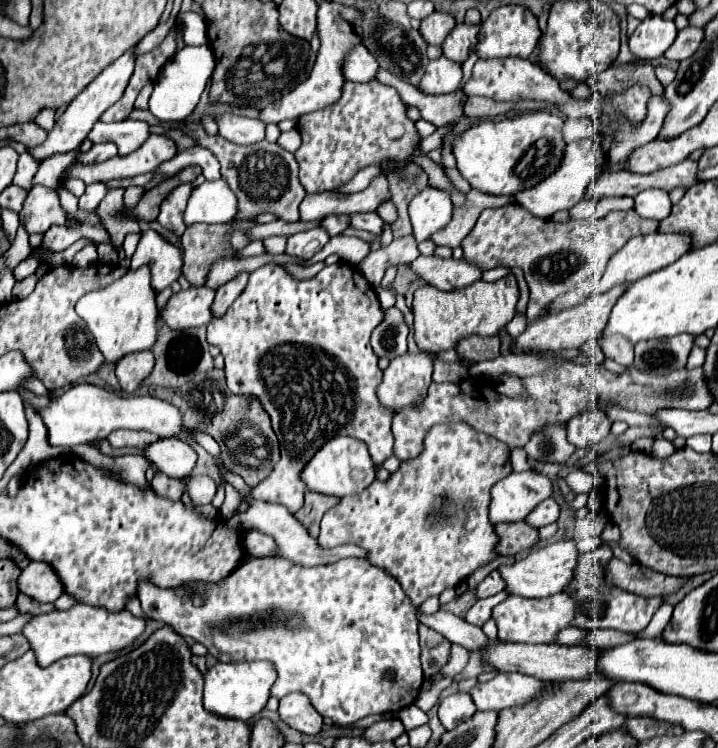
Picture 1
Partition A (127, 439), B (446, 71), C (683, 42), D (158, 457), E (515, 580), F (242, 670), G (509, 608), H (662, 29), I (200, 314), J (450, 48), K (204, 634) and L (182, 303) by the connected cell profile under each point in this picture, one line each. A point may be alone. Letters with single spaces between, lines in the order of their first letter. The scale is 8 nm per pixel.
A
B
C
D
E
F
G
H
I L
J
K

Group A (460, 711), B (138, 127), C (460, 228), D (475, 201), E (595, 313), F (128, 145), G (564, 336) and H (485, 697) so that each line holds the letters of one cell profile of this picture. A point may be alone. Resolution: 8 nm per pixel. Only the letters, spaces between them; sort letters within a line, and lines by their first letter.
A
B F
C D
E G
H

